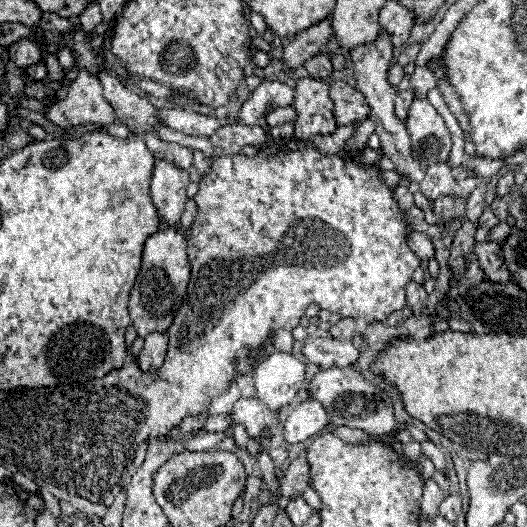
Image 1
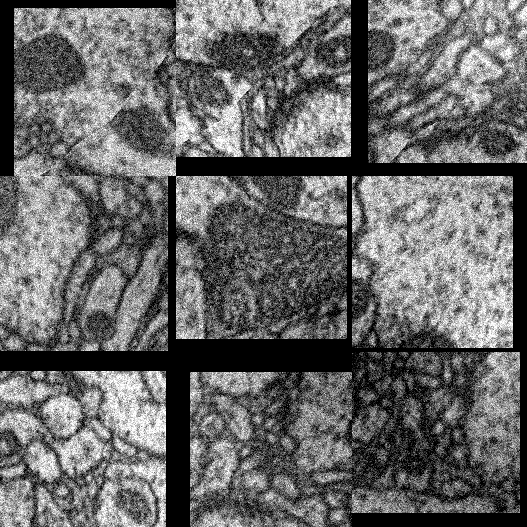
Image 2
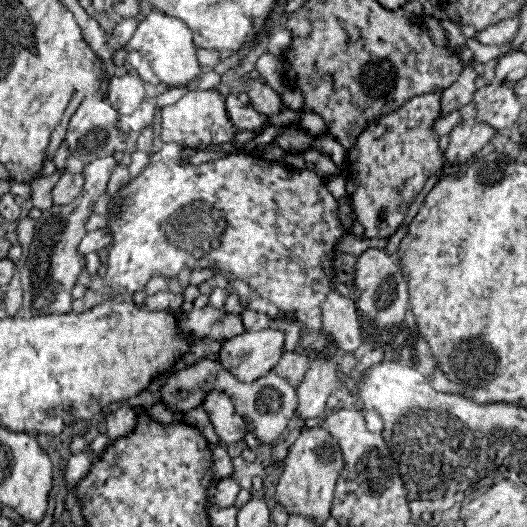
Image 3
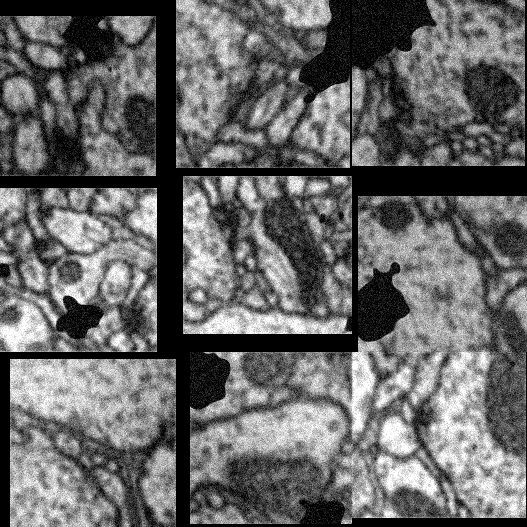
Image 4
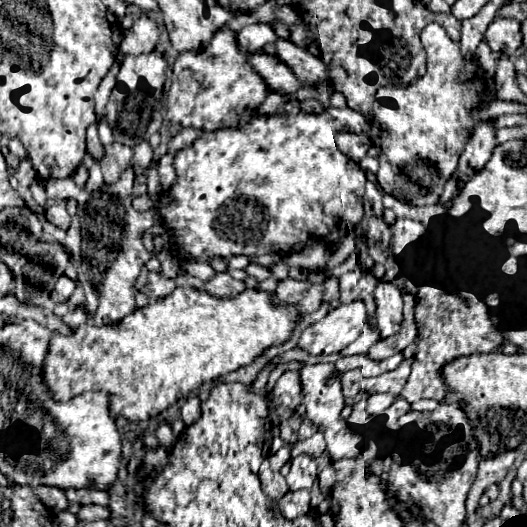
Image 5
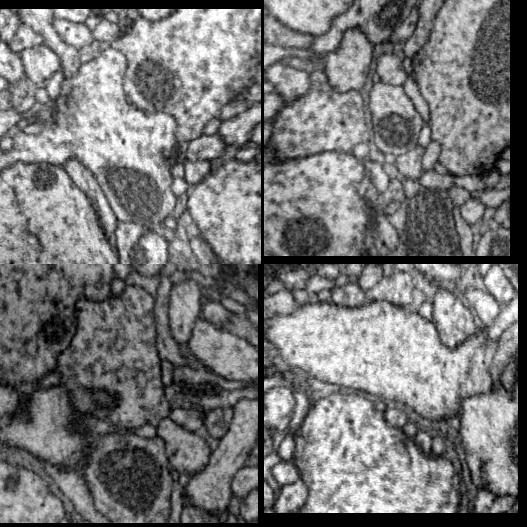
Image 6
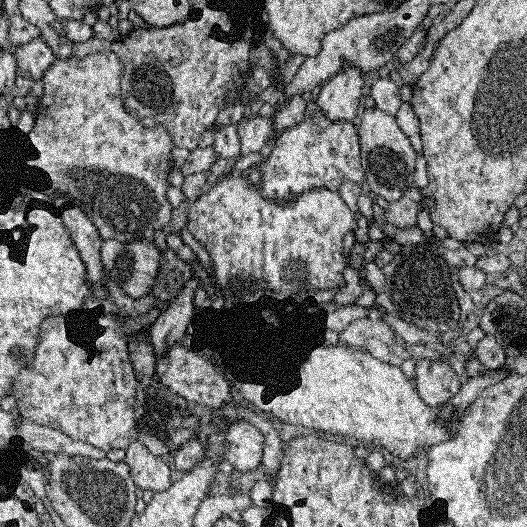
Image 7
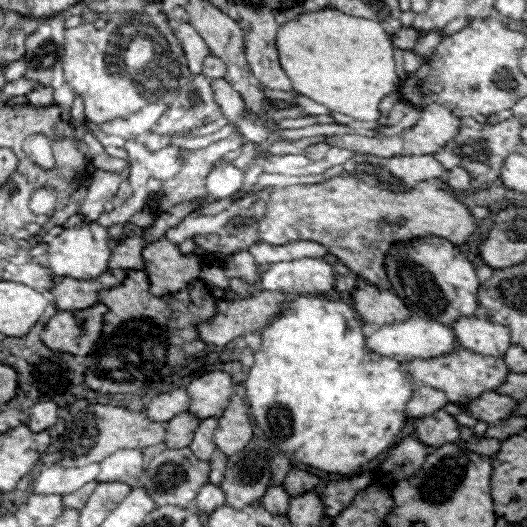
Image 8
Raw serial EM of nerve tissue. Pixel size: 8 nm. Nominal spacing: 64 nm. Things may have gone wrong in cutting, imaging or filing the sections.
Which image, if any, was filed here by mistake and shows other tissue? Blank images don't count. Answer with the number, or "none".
8

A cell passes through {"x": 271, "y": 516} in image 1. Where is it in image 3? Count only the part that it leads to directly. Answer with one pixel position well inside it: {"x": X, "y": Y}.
{"x": 221, "y": 465}

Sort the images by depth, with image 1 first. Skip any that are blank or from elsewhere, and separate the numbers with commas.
1, 2, 3, 4, 5, 6, 7

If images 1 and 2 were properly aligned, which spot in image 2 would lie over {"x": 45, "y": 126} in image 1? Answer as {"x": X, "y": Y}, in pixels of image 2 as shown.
{"x": 499, "y": 106}

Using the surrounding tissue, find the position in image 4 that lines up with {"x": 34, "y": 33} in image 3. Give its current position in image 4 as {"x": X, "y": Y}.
{"x": 489, "y": 382}

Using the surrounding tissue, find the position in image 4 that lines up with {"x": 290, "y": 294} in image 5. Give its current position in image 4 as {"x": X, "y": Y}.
{"x": 466, "y": 156}

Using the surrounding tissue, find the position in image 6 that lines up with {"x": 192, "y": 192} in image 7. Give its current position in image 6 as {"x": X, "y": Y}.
{"x": 191, "y": 183}

